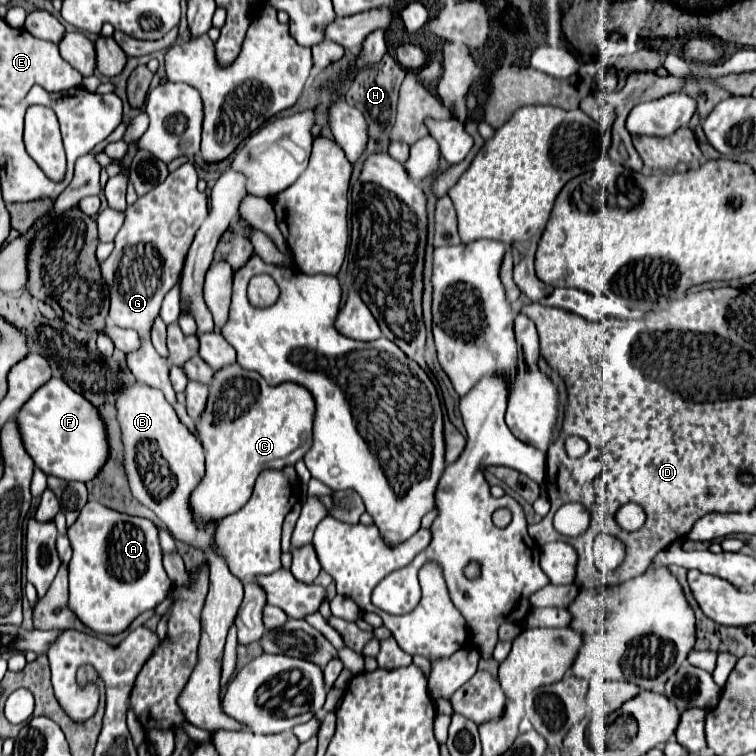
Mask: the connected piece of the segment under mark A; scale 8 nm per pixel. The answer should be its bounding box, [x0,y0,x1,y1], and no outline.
[68,502,172,634]

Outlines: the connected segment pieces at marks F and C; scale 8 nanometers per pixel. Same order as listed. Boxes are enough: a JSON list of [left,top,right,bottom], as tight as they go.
[[14,378,108,482],[190,362,314,526]]

